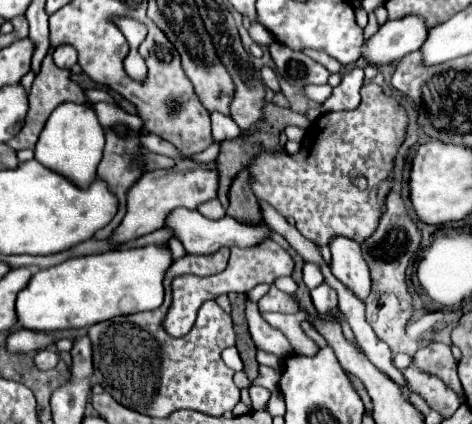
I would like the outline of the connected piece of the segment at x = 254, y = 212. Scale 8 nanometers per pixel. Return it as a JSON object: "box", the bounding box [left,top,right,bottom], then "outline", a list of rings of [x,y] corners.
{"box":[226,168,262,224],"outline":[[[242,168],[236,178],[232,180],[232,186],[228,190],[228,208],[226,208],[226,216],[240,220],[242,224],[258,224],[262,222],[262,208],[256,200],[256,196],[252,196],[252,190],[248,188],[248,172]]]}

